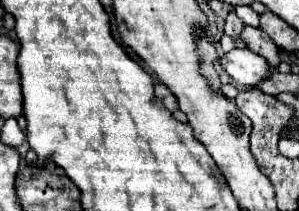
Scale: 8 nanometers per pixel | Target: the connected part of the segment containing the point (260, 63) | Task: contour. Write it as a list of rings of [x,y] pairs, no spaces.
[[[236,48],[220,58],[224,70],[230,74],[234,84],[242,86],[256,86],[258,82],[264,82],[268,74],[272,74],[268,68],[266,58],[260,54],[248,50],[248,48]]]

